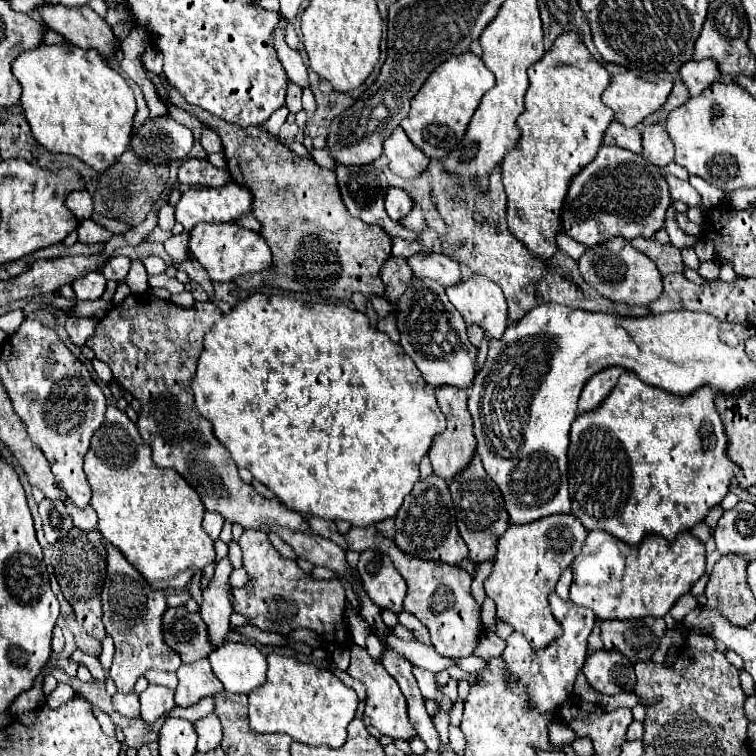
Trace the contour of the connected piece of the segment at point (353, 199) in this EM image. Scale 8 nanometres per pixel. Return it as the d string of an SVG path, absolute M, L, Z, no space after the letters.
M336 163L336 179L338 179L338 187L342 193L342 201L346 205L346 209L366 221L366 223L376 223L380 225L390 237L402 237L404 241L416 241L418 233L414 233L412 229L406 229L402 223L394 223L390 221L390 217L386 217L386 209L384 209L384 197L386 197L386 189L388 189L388 181L382 173L382 169L378 169L374 163L370 165L362 165L362 167L348 167L348 165L338 165Z

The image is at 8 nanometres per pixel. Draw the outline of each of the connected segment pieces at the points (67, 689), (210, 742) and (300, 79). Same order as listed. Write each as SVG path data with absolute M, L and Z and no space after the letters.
M59 682L56 691L46 698L46 705L48 707L60 707L73 697L73 693L74 690L68 684Z
M206 715L206 717L198 719L198 721L194 721L194 729L198 733L198 747L196 747L198 751L206 753L206 751L210 751L210 749L214 749L214 747L220 745L222 731L220 731L218 717Z
M280 19L278 29L276 29L276 37L274 37L274 47L276 47L276 51L278 51L278 57L280 57L282 65L284 65L290 81L296 83L296 85L300 85L302 89L306 89L306 87L310 85L308 69L306 69L306 65L302 63L300 53L294 51L294 49L290 49L290 47L286 45L286 41L284 41L284 27L286 27L286 21Z

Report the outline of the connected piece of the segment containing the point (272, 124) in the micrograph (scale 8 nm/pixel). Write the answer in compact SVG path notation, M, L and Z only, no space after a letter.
M280 107L262 127L268 127L268 131L272 131L272 137L278 137L278 131L280 131L282 123L286 121L286 117L288 117L288 109L286 107Z

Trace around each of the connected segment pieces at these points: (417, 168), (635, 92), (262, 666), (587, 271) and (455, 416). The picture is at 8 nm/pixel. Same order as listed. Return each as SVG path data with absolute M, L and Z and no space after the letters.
M400 127L394 129L390 139L384 141L384 153L390 161L390 171L402 179L414 179L422 175L430 165L430 157L426 157L418 147L414 147L414 143Z
M620 73L620 75L612 77L610 87L602 93L602 103L608 105L614 111L616 121L620 121L624 127L636 127L636 125L640 125L640 121L646 115L658 111L664 105L664 101L668 99L672 87L674 87L674 83L666 81L666 79L646 81L646 79L642 79L634 73Z
M224 641L208 655L208 661L230 693L250 693L266 679L266 657L252 643Z
M610 239L602 245L594 245L586 249L582 259L578 261L580 273L586 283L590 283L600 295L608 297L614 303L628 305L650 305L654 297L662 293L662 275L656 269L654 261L650 261L644 253L634 249L626 239Z
M442 385L442 389L436 389L436 399L438 399L438 405L442 409L442 413L446 415L446 429L434 437L434 445L430 447L430 461L432 461L432 467L434 467L434 473L438 477L442 477L444 481L450 481L452 477L456 477L472 459L474 451L476 451L476 437L472 433L472 417L466 409L466 391L462 389L452 389L448 385Z

